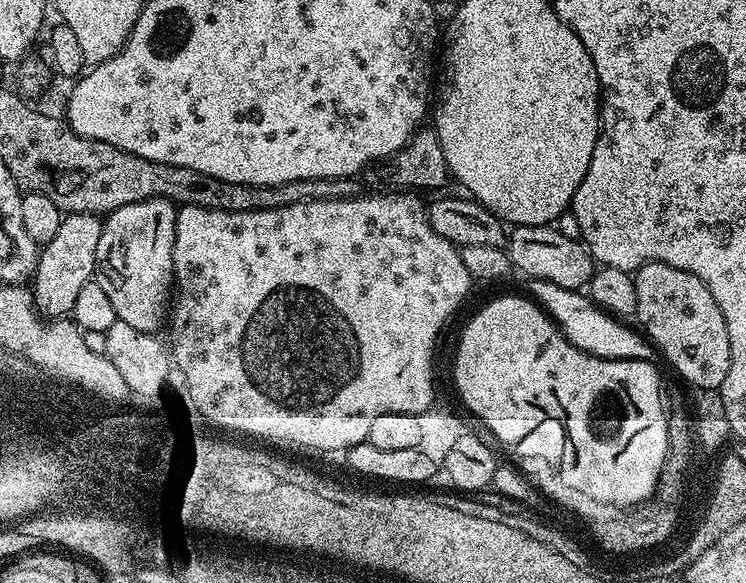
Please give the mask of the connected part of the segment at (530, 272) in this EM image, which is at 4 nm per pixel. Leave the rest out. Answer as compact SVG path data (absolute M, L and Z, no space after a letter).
M516 226L511 229L506 251L511 267L525 278L544 279L556 286L580 290L594 271L594 261L580 240L566 238L554 226Z

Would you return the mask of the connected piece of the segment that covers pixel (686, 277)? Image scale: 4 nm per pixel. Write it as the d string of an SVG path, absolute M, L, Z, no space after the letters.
M653 260L636 269L634 279L638 294L634 320L641 324L636 323L642 329L643 335L654 345L655 351L668 359L669 366L681 376L679 379L685 385L693 384L693 389L696 390L720 389L722 382L726 382L726 370L730 370L730 341L726 335L726 318L722 318L722 310L718 310L714 294L706 290L706 282L686 270L678 270L674 266L666 266Z

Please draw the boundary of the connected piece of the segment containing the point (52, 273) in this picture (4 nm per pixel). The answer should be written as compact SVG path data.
M70 212L61 219L58 234L50 238L48 244L39 249L36 271L30 281L32 299L36 302L36 311L44 318L64 318L74 310L74 301L82 291L82 286L90 282L96 274L96 255L98 254L98 238L102 220L99 215L91 212Z

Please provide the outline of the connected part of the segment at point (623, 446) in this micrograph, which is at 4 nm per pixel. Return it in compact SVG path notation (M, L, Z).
M527 295L523 296L500 296L497 300L492 300L489 304L484 304L472 317L468 320L468 325L460 332L460 341L456 344L456 392L460 395L460 400L473 412L474 415L480 419L479 423L483 427L490 429L499 440L513 440L518 442L520 436L525 436L528 428L536 428L536 420L552 420L558 412L568 412L568 484L584 484L584 492L600 492L600 500L617 500L618 502L627 502L628 500L637 500L641 494L649 494L652 490L652 484L655 483L656 472L659 472L658 461L664 460L664 441L665 441L665 427L663 413L666 411L662 404L662 398L659 397L660 384L662 375L658 369L655 368L655 363L652 360L604 360L602 357L592 356L590 353L583 352L582 349L575 348L571 342L563 335L560 329L556 326L551 316L541 308L536 300L529 298Z

